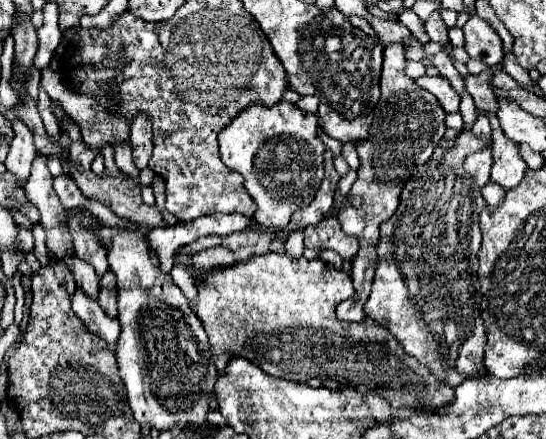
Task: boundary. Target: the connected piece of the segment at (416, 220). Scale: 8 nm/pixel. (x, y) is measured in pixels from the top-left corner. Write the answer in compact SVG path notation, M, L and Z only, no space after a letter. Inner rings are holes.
M471 131L459 133L441 159L431 157L427 163L419 165L417 177L411 177L403 185L397 211L383 223L383 227L379 227L381 237L375 245L377 269L373 291L365 303L365 315L383 323L399 339L405 353L427 365L431 373L449 387L457 387L483 369L487 347L487 331L479 309L483 293L477 277L477 253L481 245L479 215L485 209L485 199L481 197L481 187L475 181L447 181L447 167L455 173L463 173L465 157L481 147L485 147L485 143Z

